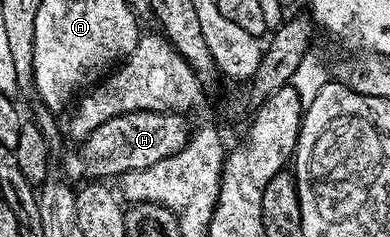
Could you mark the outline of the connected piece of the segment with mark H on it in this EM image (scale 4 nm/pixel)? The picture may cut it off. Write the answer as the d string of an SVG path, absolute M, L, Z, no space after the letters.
M152 111L127 112L107 119L81 141L79 152L74 150L63 158L63 177L72 182L108 180L110 176L118 178L122 173L148 169L185 147L190 135L186 120L183 113Z

